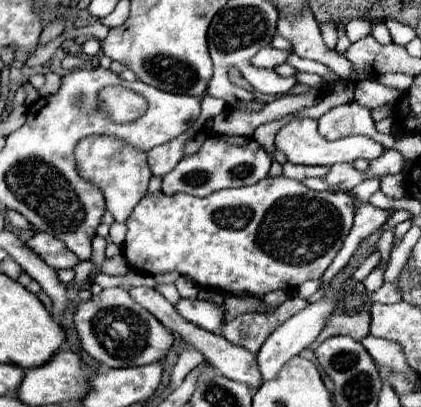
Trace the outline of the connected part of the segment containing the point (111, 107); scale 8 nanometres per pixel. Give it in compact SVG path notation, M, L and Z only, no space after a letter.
M111 85L99 91L99 107L115 123L129 123L147 111L147 101L143 95L131 89Z

